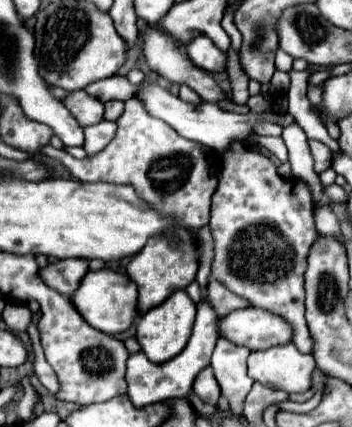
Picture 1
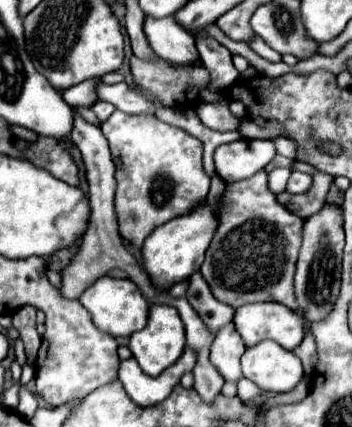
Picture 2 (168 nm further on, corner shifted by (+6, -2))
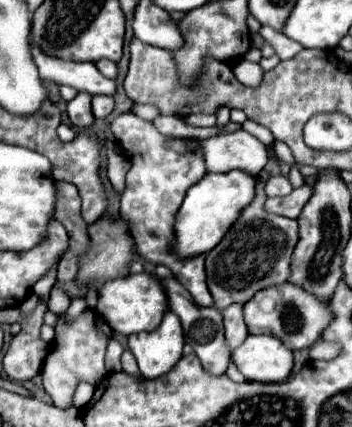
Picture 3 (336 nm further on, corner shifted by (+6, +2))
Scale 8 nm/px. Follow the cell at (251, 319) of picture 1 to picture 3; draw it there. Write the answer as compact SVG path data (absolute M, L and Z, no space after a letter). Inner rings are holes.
M291 283L259 291L253 299L249 299L249 303L245 303L243 313L249 333L273 335L281 339L281 343L285 343L285 347L289 347L291 351L311 347L317 339L321 339L321 331L325 331L325 327L333 319L333 313L329 311L329 301L317 299L307 291L301 291L301 287L293 287Z

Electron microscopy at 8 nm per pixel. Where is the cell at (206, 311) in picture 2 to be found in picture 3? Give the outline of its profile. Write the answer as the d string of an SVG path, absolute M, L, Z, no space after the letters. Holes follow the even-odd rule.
M133 113L119 115L111 131L125 153L131 153L131 169L127 173L125 191L121 195L121 215L131 221L131 231L137 243L137 253L153 265L167 265L173 271L173 277L191 293L197 305L211 307L213 299L205 283L205 255L197 257L175 257L169 247L175 237L175 215L185 199L189 187L203 179L205 161L201 155L177 155L175 151L167 149L163 137L151 121L145 121Z

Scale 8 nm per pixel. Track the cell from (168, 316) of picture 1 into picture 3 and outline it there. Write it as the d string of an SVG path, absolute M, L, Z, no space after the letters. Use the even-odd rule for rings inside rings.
M167 311L161 325L151 333L129 335L129 351L137 359L145 379L157 379L169 373L183 355L183 329L173 311Z

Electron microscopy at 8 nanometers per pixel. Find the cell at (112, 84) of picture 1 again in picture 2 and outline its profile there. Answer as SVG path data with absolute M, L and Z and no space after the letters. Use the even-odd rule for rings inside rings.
M89 79L83 83L77 83L73 87L69 87L63 93L63 99L75 107L75 105L83 105L83 107L91 107L97 101L97 87L95 87L97 79Z

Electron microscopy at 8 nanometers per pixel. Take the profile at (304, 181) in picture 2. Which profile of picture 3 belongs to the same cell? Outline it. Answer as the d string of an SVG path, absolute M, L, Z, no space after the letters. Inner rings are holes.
M271 177L267 183L265 183L265 193L267 197L285 197L293 191L291 183L287 177Z

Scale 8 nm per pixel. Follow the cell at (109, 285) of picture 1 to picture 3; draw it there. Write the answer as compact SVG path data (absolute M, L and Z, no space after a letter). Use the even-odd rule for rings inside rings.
M137 273L129 275L125 279L113 279L105 283L99 291L99 303L97 303L97 315L109 323L109 327L115 333L121 335L133 335L141 331L155 331L163 319L163 315L169 311L169 303L165 299L165 289L161 287L161 279L153 273Z

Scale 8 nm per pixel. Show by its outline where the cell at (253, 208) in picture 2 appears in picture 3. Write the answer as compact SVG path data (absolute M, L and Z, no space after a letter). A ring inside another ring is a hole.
M259 179L257 195L251 205L247 205L241 217L233 223L223 241L207 253L207 287L213 295L213 307L225 309L231 303L247 303L257 291L281 285L289 277L291 253L297 245L297 221L271 215L263 209L265 203L265 181Z

